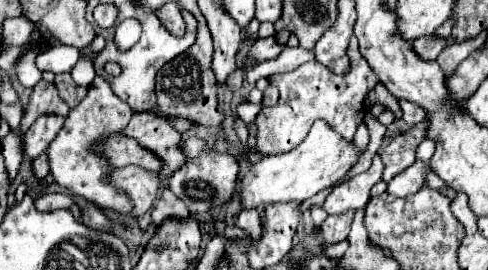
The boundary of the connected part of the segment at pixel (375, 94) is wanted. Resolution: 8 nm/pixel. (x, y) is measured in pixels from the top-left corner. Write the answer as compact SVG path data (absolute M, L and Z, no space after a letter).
M380 82L367 94L365 103L366 105L380 103L386 108L390 109L394 113L396 119L402 118L399 99L394 97Z

